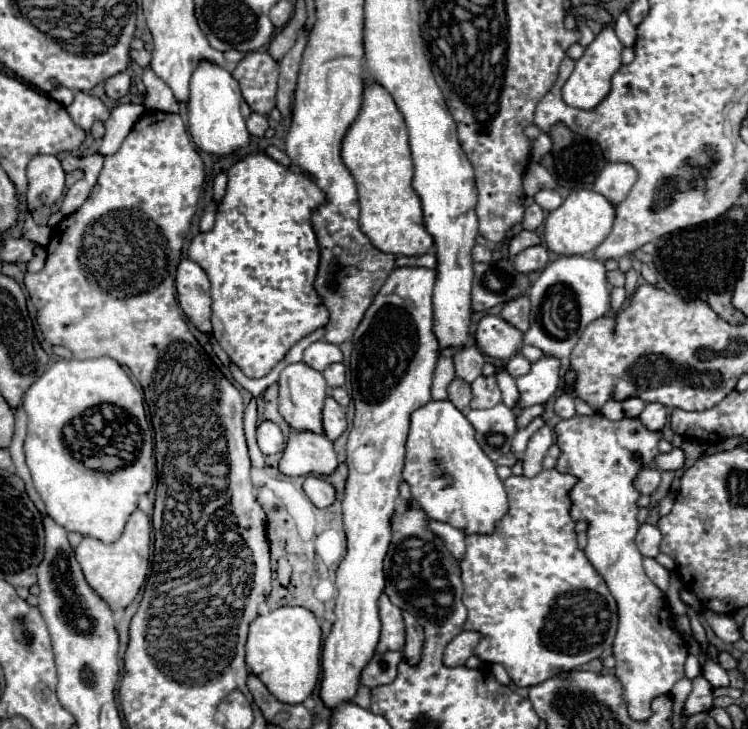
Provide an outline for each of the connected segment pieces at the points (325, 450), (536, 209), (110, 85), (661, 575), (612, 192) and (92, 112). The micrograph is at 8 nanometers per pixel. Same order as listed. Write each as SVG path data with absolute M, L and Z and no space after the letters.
M290 431L288 445L280 459L280 473L288 477L300 475L330 475L338 467L332 441L312 431Z
M532 203L528 209L526 209L526 215L524 215L524 221L522 221L522 227L528 229L528 231L536 231L544 221L544 211L540 205Z
M124 71L106 79L106 95L112 99L122 99L128 93L128 89L130 89L130 77Z
M644 557L644 571L646 571L646 575L654 581L654 585L658 585L662 591L668 589L668 583L670 583L668 569L664 569L656 559Z
M606 163L594 181L594 191L618 205L622 199L626 199L628 191L636 183L636 177L636 169L630 163Z
M76 93L66 111L78 127L90 127L94 121L106 121L110 117L110 109L90 93Z

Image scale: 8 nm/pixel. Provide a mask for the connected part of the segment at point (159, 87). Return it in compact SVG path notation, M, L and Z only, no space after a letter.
M150 67L144 69L142 81L146 85L146 101L144 101L146 109L158 109L164 113L178 113L180 105L174 99L170 87L160 77L156 77L156 73Z

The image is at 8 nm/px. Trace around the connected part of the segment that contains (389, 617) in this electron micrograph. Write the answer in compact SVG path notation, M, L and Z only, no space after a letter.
M384 593L380 595L380 621L382 621L382 633L380 633L380 643L376 647L376 653L404 649L402 611L396 605L392 605L388 595Z

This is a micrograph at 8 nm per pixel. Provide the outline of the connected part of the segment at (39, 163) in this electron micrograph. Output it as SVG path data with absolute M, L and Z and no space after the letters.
M36 155L28 167L28 211L40 205L52 205L64 195L64 179L66 173L56 155Z

